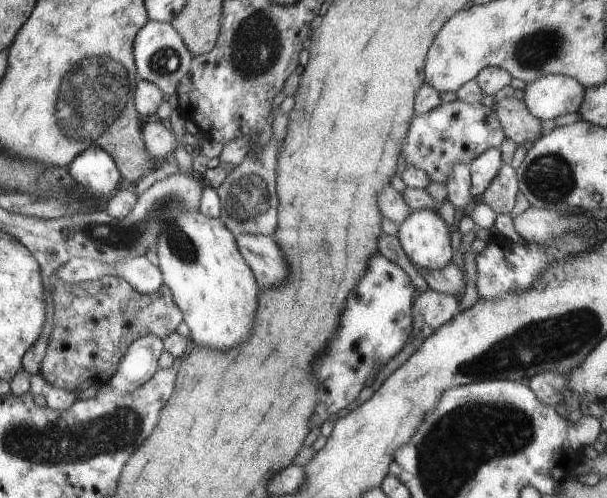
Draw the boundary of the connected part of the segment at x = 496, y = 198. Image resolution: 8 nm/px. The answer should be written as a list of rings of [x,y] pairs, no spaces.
[[[503,164],[498,175],[491,180],[489,187],[482,193],[481,201],[496,213],[510,213],[517,195],[518,183],[516,170]]]

